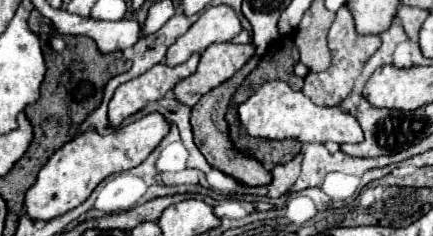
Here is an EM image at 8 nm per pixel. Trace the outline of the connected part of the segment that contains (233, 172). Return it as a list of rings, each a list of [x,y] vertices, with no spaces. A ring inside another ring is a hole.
[[[252,57],[242,69],[238,69],[228,81],[224,81],[222,85],[218,85],[216,89],[208,91],[194,107],[192,107],[192,117],[190,117],[190,125],[192,125],[192,133],[194,133],[194,143],[196,147],[200,149],[200,153],[206,157],[206,161],[230,175],[232,179],[236,179],[238,183],[242,185],[248,185],[248,187],[256,187],[256,185],[268,185],[272,181],[272,175],[268,173],[268,169],[264,165],[258,165],[258,161],[250,159],[250,157],[242,157],[242,153],[234,153],[234,149],[230,149],[230,137],[226,137],[226,109],[228,109],[228,103],[230,103],[230,97],[234,95],[236,87],[244,81],[244,77],[258,65],[258,57]]]

